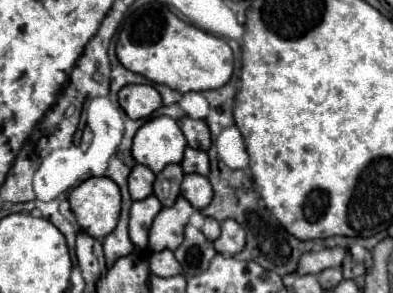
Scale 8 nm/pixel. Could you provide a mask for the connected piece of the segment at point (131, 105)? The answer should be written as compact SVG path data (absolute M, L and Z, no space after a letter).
M125 85L119 91L119 103L131 119L145 119L161 107L161 95L153 85Z

